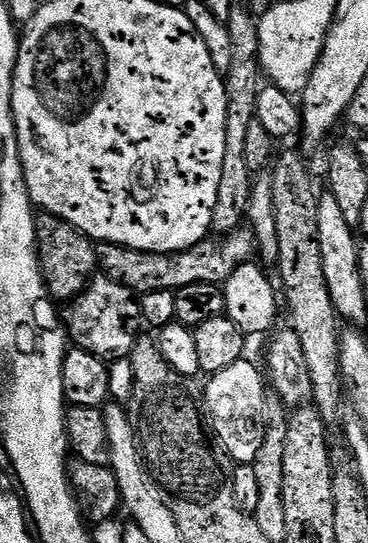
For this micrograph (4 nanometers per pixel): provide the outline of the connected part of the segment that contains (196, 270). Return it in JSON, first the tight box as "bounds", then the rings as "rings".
{"bounds":[96,228,256,296],"rings":[[[248,228],[235,230],[234,233],[225,234],[215,240],[217,242],[212,242],[213,240],[199,242],[197,246],[191,246],[188,250],[179,250],[176,254],[159,254],[158,252],[135,250],[129,246],[119,246],[113,242],[96,242],[96,264],[103,277],[130,288],[137,296],[143,296],[150,292],[178,291],[186,288],[186,284],[206,284],[207,282],[224,284],[231,273],[240,265],[253,261],[256,254],[256,241],[251,229]]]}

